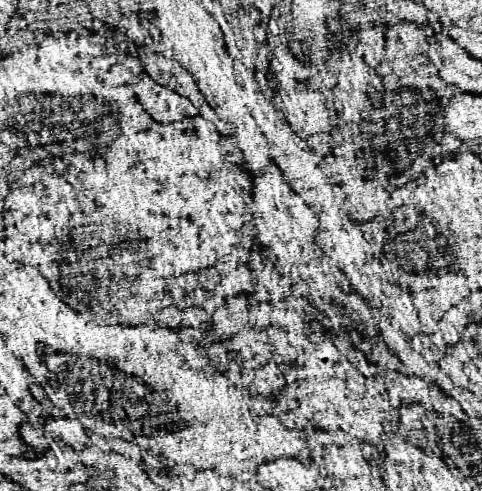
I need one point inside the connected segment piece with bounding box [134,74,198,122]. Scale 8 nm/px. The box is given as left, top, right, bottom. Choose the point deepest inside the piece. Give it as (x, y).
(161, 103)

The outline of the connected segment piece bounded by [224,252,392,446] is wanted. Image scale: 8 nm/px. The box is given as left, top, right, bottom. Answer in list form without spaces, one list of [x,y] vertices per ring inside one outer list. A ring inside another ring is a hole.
[[[258,252],[250,254],[250,268],[254,282],[248,294],[250,320],[240,332],[226,338],[224,344],[230,358],[228,380],[242,392],[252,416],[276,416],[292,432],[326,430],[340,446],[364,442],[378,444],[384,434],[384,420],[392,410],[384,386],[376,378],[362,376],[347,356],[336,349],[333,335],[317,334],[309,329],[311,318],[304,309],[308,302],[294,294],[290,278],[278,274],[272,266],[266,266]]]

